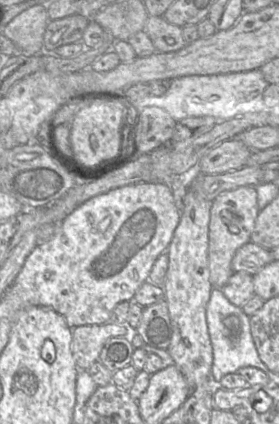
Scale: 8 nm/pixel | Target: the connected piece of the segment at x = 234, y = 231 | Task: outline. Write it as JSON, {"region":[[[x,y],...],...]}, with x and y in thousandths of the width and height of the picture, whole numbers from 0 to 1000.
{"region":[[[900,439],[806,450],[760,474],[746,533],[746,623],[763,679],[799,679],[839,644],[832,611],[864,580],[896,571],[928,500],[921,453]]]}

